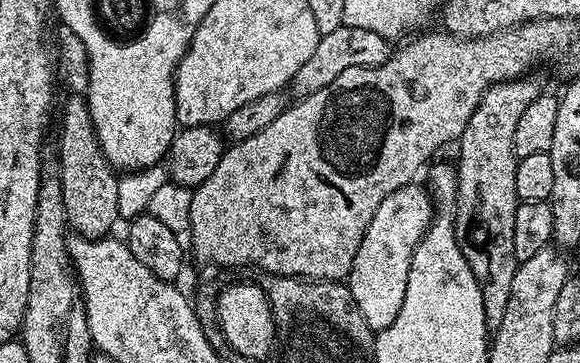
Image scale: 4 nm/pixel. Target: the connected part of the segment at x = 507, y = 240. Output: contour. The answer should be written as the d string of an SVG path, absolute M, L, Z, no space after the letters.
M537 75L517 77L514 81L495 83L479 99L479 107L471 111L471 119L467 119L467 127L463 127L463 135L456 142L457 161L457 199L453 203L453 230L455 243L459 243L459 251L463 251L463 259L471 267L475 279L479 283L479 291L483 297L483 311L487 323L491 327L503 319L503 311L507 311L507 299L511 299L511 279L515 279L515 271L519 262L515 259L515 246L511 231L515 227L515 211L519 204L515 195L515 171L518 157L515 155L515 123L519 123L519 115L535 103L543 92L543 86Z

